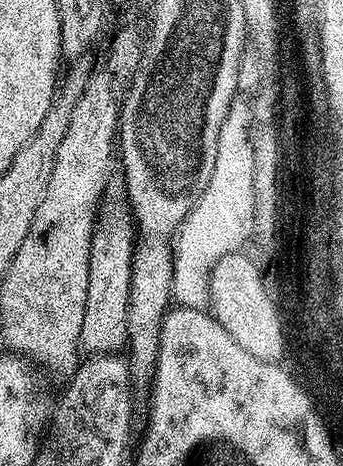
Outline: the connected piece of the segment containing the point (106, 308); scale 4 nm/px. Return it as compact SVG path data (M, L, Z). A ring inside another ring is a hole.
M107 196L99 204L90 244L87 302L79 348L88 355L121 352L127 341L127 305L135 246L133 216L121 199Z

